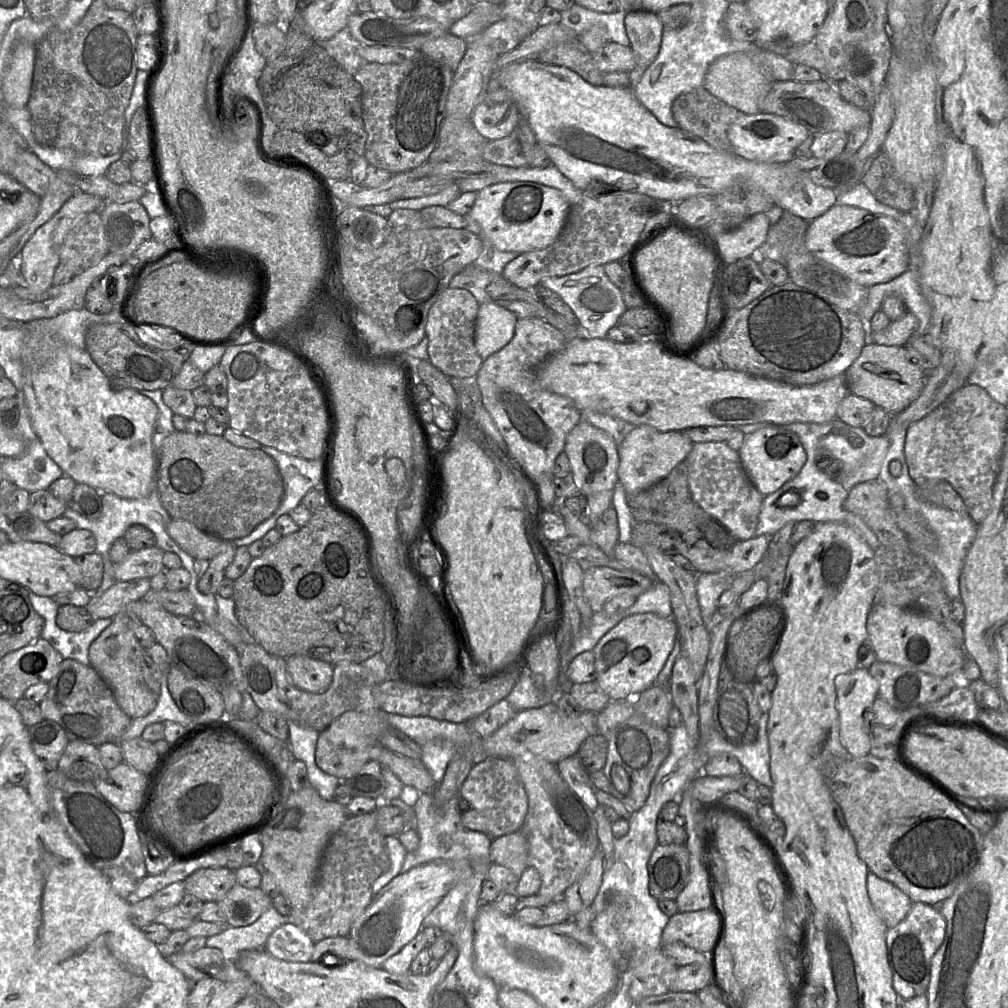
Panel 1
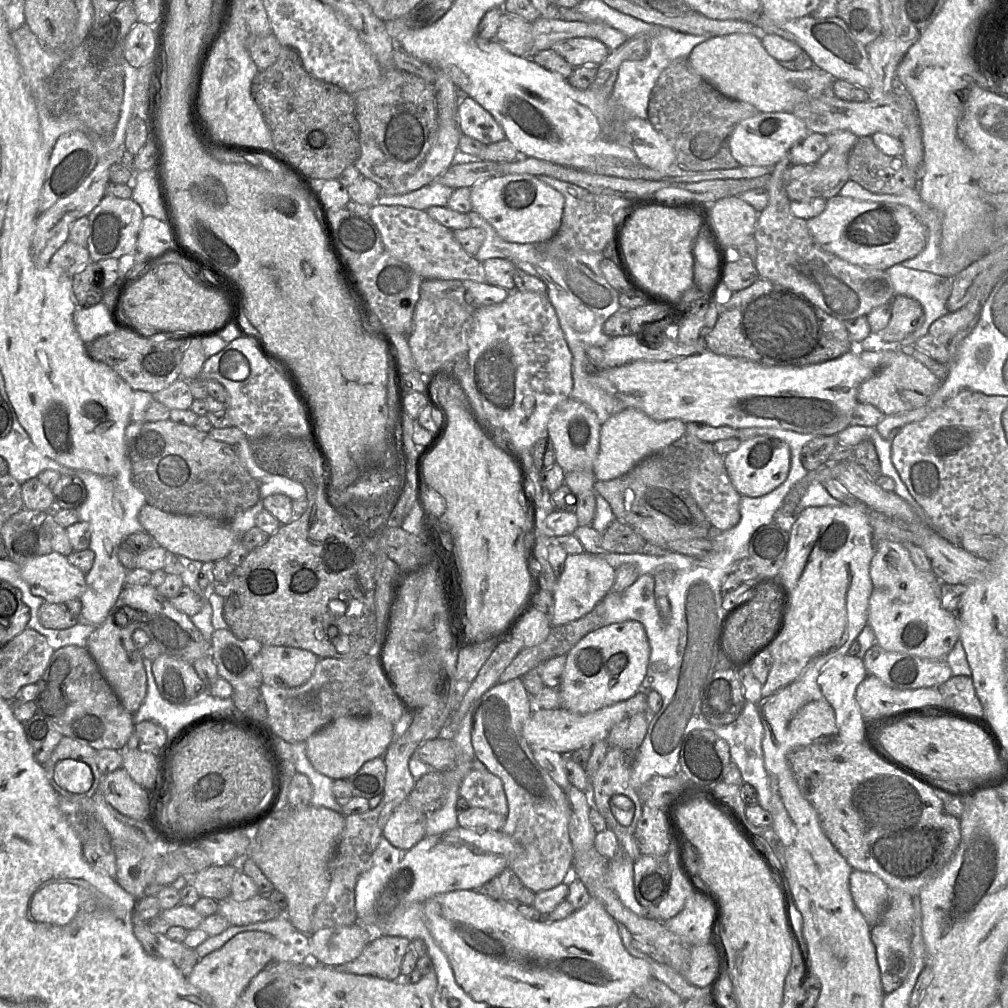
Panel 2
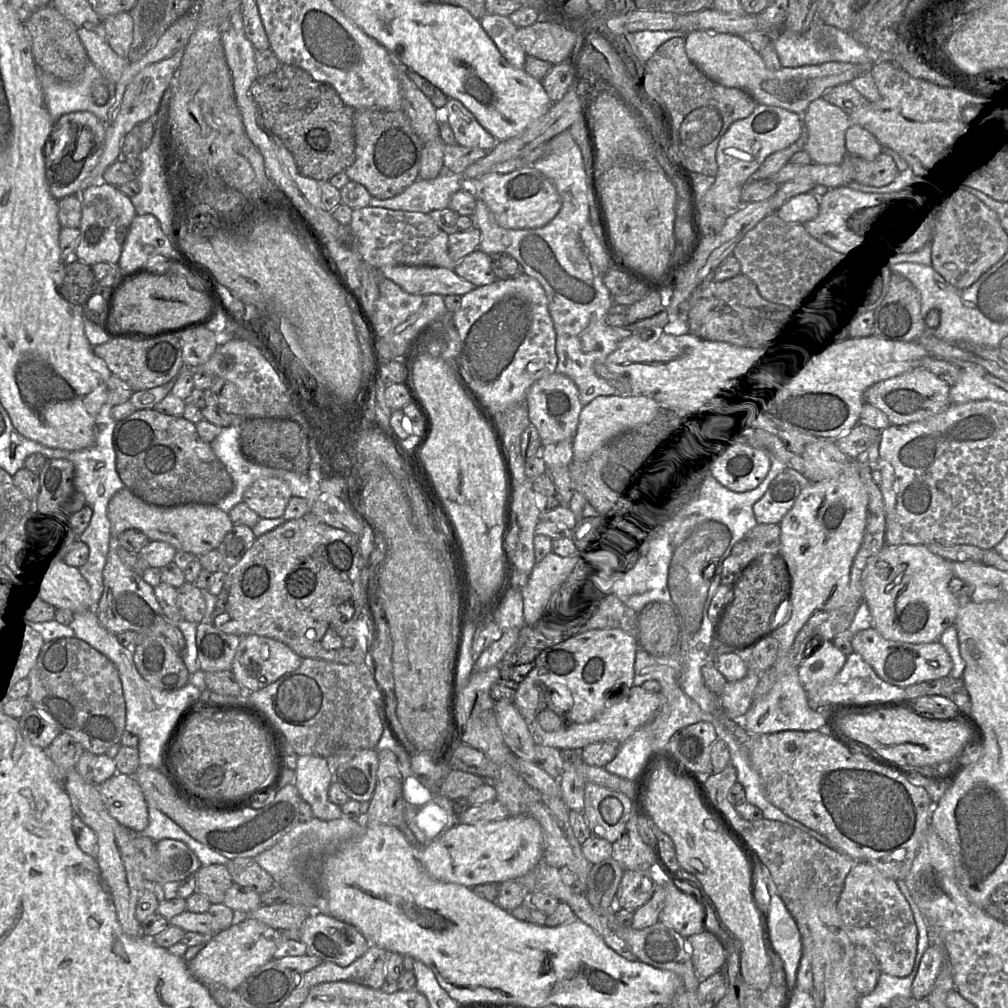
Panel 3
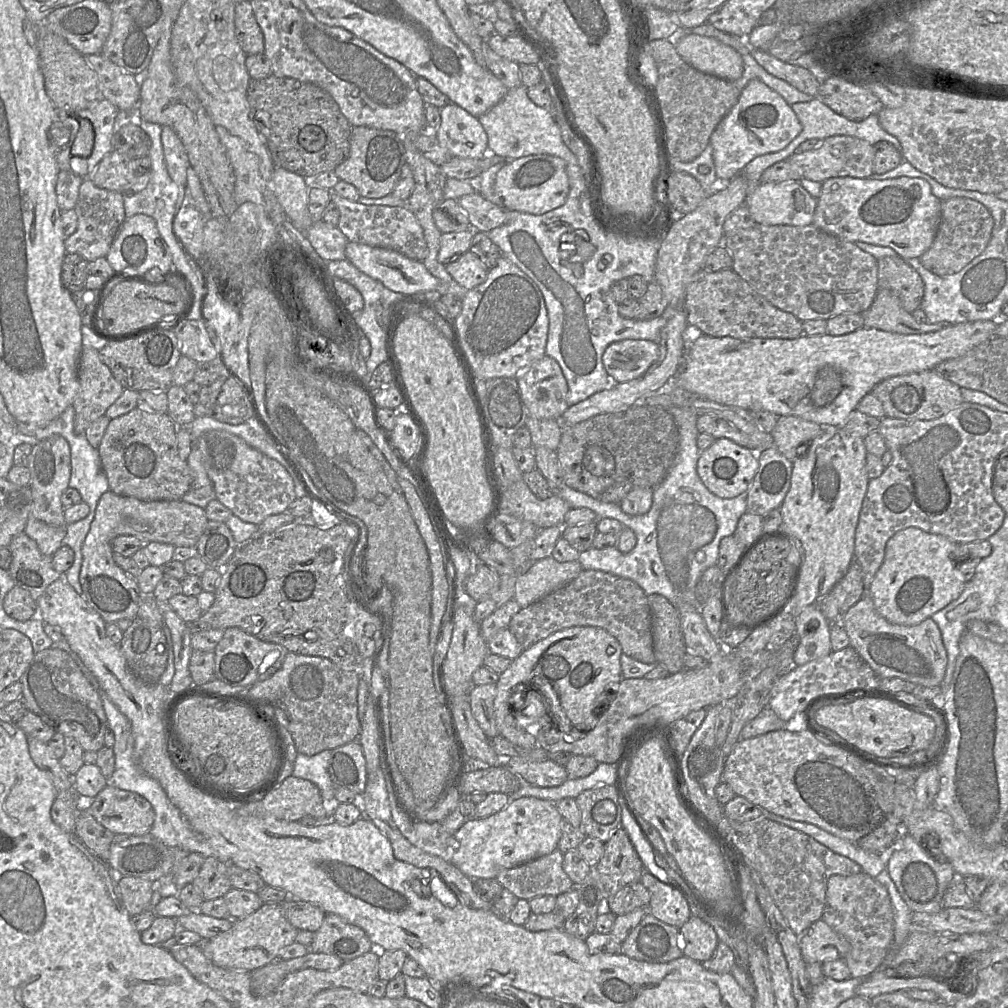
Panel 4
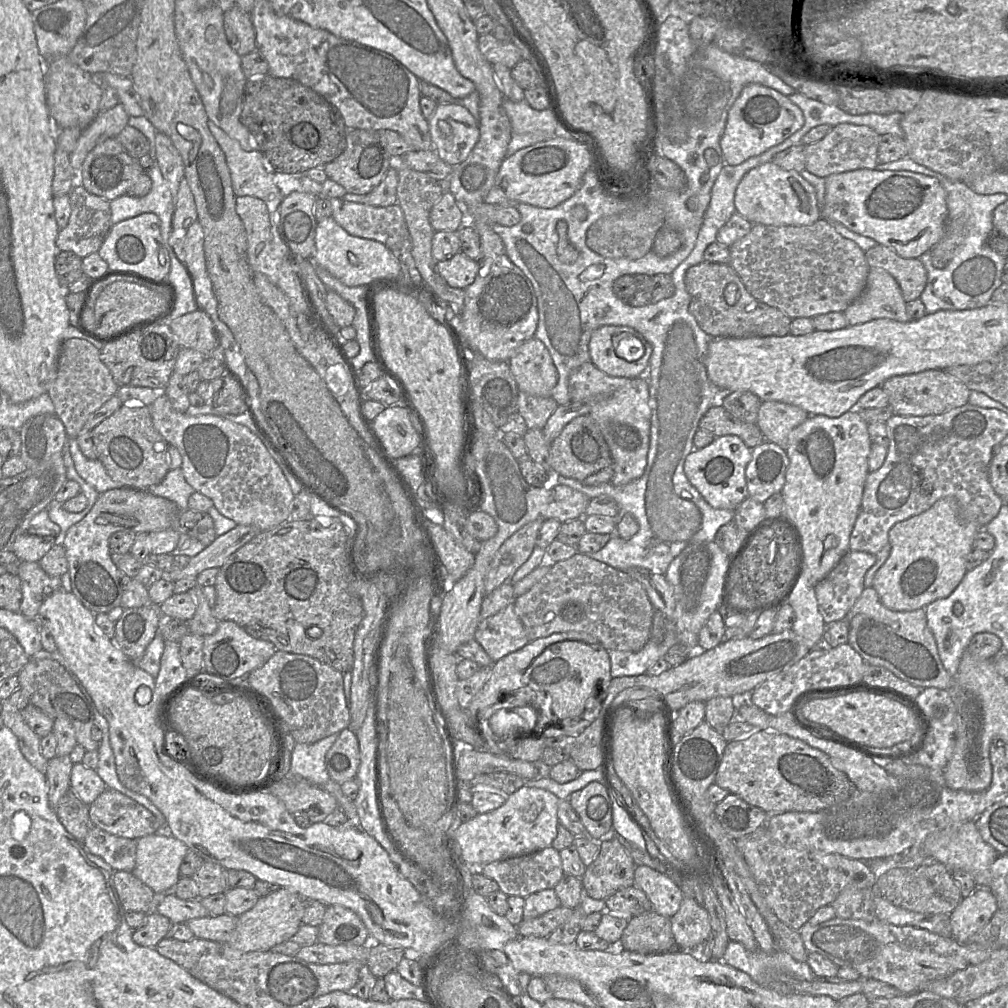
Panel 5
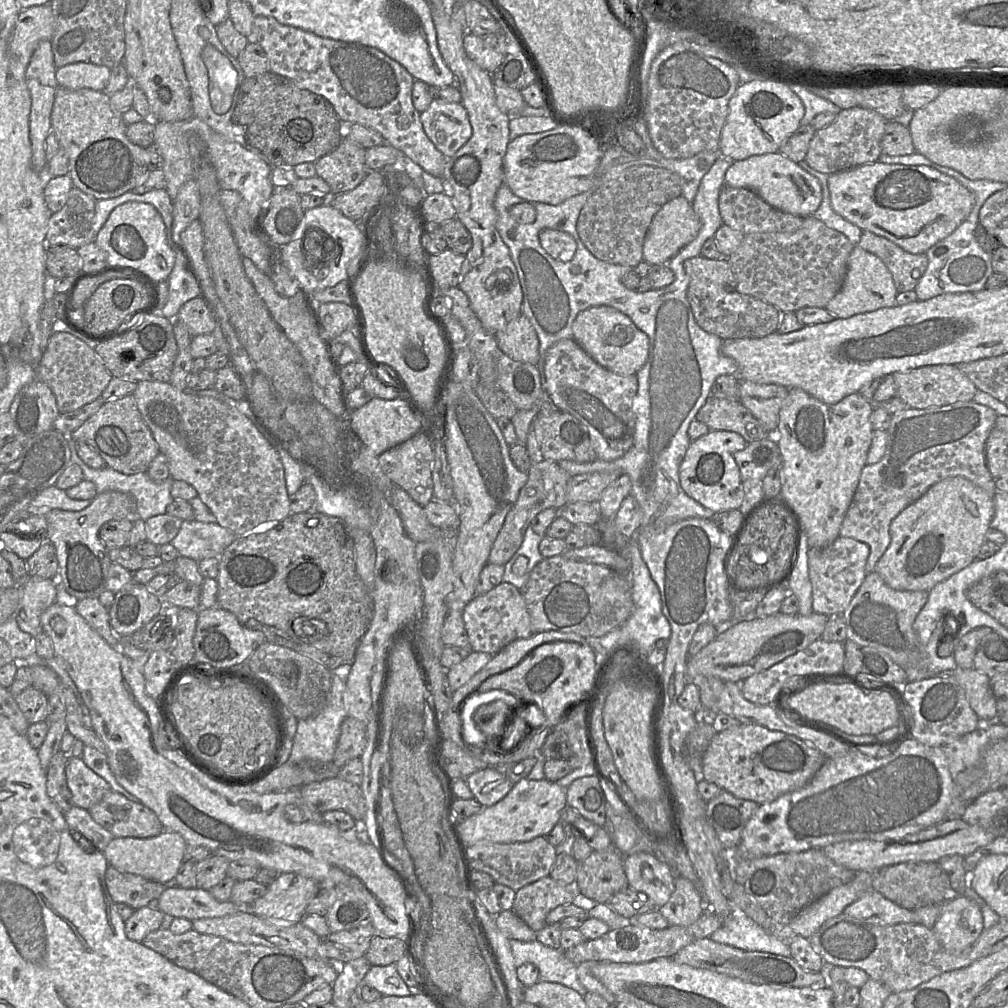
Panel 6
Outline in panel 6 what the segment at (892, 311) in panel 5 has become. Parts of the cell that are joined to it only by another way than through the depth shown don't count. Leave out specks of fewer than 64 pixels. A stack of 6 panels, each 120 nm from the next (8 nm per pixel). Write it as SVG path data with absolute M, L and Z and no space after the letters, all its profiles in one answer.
M855 245L849 257L842 287L828 302L826 310L834 318L849 318L857 314L893 307L896 305L897 294L892 275L884 263L874 254Z

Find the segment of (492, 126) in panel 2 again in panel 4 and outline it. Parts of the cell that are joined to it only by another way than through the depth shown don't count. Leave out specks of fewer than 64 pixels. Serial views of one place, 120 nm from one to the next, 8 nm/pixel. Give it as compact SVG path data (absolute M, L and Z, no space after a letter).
M453 102L440 108L440 115L441 122L435 130L435 135L453 157L483 158L489 153L488 137L477 117Z

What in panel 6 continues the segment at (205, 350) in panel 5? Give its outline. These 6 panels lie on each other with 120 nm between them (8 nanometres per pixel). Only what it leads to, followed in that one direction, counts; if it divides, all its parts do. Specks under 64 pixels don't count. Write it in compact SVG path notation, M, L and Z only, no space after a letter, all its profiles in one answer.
M202 296L193 298L181 306L175 319L170 319L170 320L177 320L183 323L192 337L201 334L211 334L216 328L216 321L210 315L206 303L207 302L204 300Z

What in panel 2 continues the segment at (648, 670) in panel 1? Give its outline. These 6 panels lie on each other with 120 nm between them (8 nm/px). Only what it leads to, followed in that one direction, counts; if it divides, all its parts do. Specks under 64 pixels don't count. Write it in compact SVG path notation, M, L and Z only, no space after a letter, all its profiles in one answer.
M638 621L614 623L589 632L566 655L558 686L560 708L586 714L629 699L640 691L647 673L649 656L646 631Z

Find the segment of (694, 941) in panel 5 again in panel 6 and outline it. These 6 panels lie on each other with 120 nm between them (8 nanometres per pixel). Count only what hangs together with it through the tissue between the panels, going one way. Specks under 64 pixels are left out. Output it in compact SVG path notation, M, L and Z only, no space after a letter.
M676 876L675 889L670 899L658 910L670 925L688 926L703 915L704 898L690 880Z

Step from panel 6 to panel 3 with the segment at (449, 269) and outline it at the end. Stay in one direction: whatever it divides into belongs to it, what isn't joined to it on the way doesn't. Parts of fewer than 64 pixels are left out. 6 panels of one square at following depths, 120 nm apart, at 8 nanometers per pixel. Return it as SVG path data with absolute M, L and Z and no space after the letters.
M479 249L461 259L453 270L476 287L486 286L498 280L491 268L489 255Z

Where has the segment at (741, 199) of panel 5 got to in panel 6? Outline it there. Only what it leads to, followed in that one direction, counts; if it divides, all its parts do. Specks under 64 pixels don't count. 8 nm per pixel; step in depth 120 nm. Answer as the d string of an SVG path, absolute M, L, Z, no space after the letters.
M779 152L734 161L725 174L725 185L749 189L772 207L802 218L812 216L822 201L819 180Z

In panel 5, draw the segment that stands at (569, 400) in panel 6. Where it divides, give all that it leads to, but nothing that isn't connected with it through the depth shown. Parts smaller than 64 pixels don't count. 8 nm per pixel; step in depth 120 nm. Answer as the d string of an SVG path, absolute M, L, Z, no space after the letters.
M592 361L574 369L569 376L571 402L579 402L588 397L603 397L590 413L599 426L609 447L613 460L611 483L625 485L642 476L647 465L651 409L649 387L644 371L639 377L613 377L599 370Z

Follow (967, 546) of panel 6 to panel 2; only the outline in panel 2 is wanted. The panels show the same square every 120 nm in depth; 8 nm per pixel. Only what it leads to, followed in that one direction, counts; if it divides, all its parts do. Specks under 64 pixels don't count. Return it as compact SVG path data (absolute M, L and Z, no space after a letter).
M883 540L876 546L876 551L873 555L870 565L870 577L872 581L872 592L869 597L868 608L867 608L867 624L872 628L876 643L887 651L901 652L911 654L923 658L929 659L944 659L953 649L955 644L959 641L959 626L955 613L946 610L940 601L940 588L937 588L937 584L931 584L921 573L921 571L915 566L911 554L905 544L892 540Z

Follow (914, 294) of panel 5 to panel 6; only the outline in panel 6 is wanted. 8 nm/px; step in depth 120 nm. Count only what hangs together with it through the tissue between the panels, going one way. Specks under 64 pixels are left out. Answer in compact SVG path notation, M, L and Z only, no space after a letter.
M862 230L857 245L884 263L898 293L914 290L928 265L925 253L908 253L892 241L868 230Z

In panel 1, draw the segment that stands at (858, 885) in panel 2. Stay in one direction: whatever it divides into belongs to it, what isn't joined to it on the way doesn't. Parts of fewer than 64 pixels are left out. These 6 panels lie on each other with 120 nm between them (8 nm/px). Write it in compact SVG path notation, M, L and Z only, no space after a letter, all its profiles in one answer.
M869 872L867 892L870 901L888 928L897 925L909 913L911 899L895 885Z

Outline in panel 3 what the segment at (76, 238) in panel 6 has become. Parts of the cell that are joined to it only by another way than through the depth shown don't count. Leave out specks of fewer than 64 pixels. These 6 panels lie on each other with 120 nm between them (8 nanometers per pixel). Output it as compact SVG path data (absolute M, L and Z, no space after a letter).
M102 182L80 193L80 199L82 217L79 228L79 244L75 258L89 266L101 262L117 264L128 229L136 216L136 211L130 198L125 196L117 187Z

